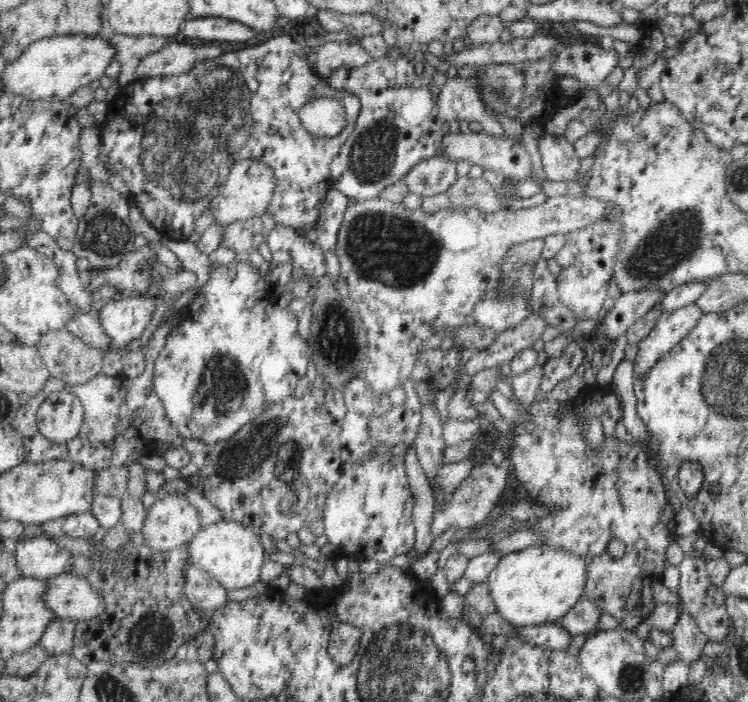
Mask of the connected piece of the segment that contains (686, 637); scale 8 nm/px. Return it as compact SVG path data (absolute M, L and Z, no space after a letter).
M681 611L676 624L669 634L674 643L674 650L678 652L680 660L690 664L701 656L704 646L709 639L700 631L696 625L694 617L686 612Z

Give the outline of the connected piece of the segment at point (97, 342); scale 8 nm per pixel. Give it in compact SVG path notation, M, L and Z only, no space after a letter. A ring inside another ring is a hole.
M80 310L79 313L72 315L64 328L79 336L84 343L90 345L92 348L106 351L114 347L111 344L110 336L100 326L98 317L93 318L88 312Z

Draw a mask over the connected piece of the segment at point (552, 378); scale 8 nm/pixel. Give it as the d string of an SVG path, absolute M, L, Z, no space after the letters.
M570 340L560 356L550 357L543 366L544 374L538 388L539 392L546 395L559 382L574 376L580 364L584 362L584 356L584 350L576 342Z

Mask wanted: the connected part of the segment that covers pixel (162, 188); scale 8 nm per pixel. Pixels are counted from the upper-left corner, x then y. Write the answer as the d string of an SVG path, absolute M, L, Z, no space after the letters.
M285 32L283 35L272 38L272 40L254 45L254 48L248 47L222 53L215 58L198 61L187 73L136 77L132 83L118 86L115 98L108 103L107 116L101 125L100 163L108 171L114 171L114 173L120 175L120 178L124 179L130 197L133 198L144 218L154 229L160 232L161 236L170 240L187 240L191 234L195 233L194 223L209 208L208 204L222 192L222 185L227 180L228 169L231 168L231 165L235 164L236 160L258 160L272 168L277 181L277 188L274 190L270 204L268 204L269 213L274 216L276 225L290 226L305 235L308 230L315 228L320 217L322 204L326 200L325 197L334 188L334 184L331 182L330 166L345 144L346 138L354 130L359 112L360 102L358 97L351 92L330 87L328 77L323 77L310 67L304 47L298 43L298 39Z

